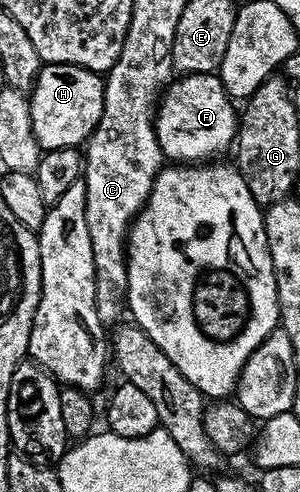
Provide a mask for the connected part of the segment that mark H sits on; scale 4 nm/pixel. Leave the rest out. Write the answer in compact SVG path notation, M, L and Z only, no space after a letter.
M41 64L40 74L28 97L30 123L41 150L83 146L98 127L104 102L104 77L77 65Z

